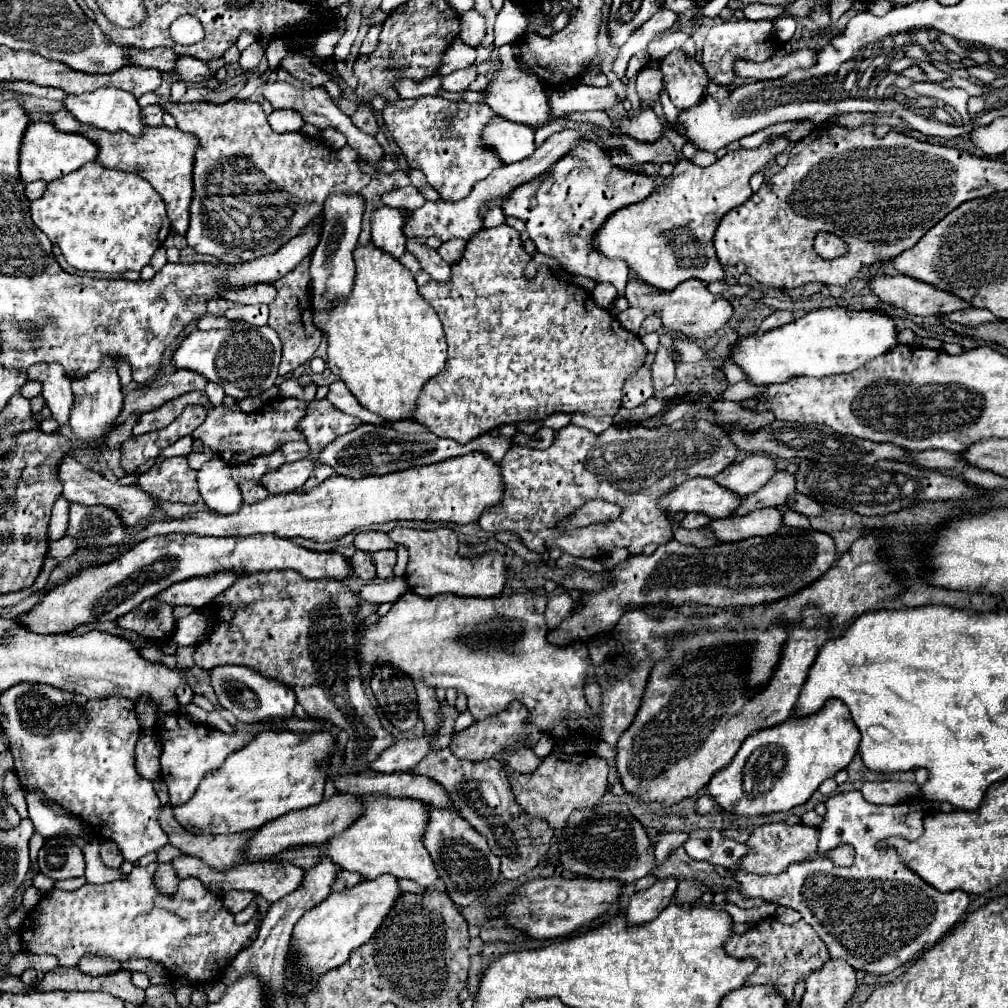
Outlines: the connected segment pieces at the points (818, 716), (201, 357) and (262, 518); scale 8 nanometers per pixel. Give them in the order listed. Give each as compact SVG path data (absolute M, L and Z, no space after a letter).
M828 699L824 707L818 709L814 715L806 715L800 719L800 715L794 713L784 723L750 733L744 739L732 763L722 767L714 775L714 779L708 783L708 789L722 809L736 815L790 811L792 807L806 803L824 779L834 777L840 769L846 769L854 759L854 755L858 753L858 745L860 745L860 731L852 721L850 711L844 709L844 703L840 699Z
M240 323L232 329L212 329L212 331L192 331L176 349L172 361L178 369L198 371L224 387L226 395L244 399L250 395L260 395L262 391L276 385L278 363L282 357L282 345L276 331L268 325L252 327Z
M474 451L456 459L446 459L432 465L412 467L384 477L350 479L334 475L308 493L280 493L270 495L258 503L244 503L244 507L232 515L220 513L196 513L192 517L154 521L142 529L132 543L152 535L166 533L198 533L198 535L276 535L276 537L304 537L312 541L332 541L358 527L372 523L388 523L398 519L416 521L450 521L450 523L476 523L480 515L502 503L504 483L500 463L492 457Z

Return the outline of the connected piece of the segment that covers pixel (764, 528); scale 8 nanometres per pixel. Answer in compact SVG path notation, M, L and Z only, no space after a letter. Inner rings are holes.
M776 507L752 511L742 517L728 517L728 519L718 519L712 521L710 527L714 529L714 535L720 543L730 543L730 541L742 541L754 535L772 535L782 527L782 511Z

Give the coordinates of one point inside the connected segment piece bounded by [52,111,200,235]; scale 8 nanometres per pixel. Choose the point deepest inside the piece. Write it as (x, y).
(165, 157)

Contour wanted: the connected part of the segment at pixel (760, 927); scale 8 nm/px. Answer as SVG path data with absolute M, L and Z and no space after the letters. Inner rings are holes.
M774 917L754 923L744 935L732 935L732 939L728 941L728 953L740 955L740 957L754 955L756 959L760 959L760 967L752 973L752 979L748 979L746 985L772 983L786 997L786 1001L792 999L794 985L800 979L806 979L810 973L818 971L826 961L830 961L826 943L804 921L784 925Z

